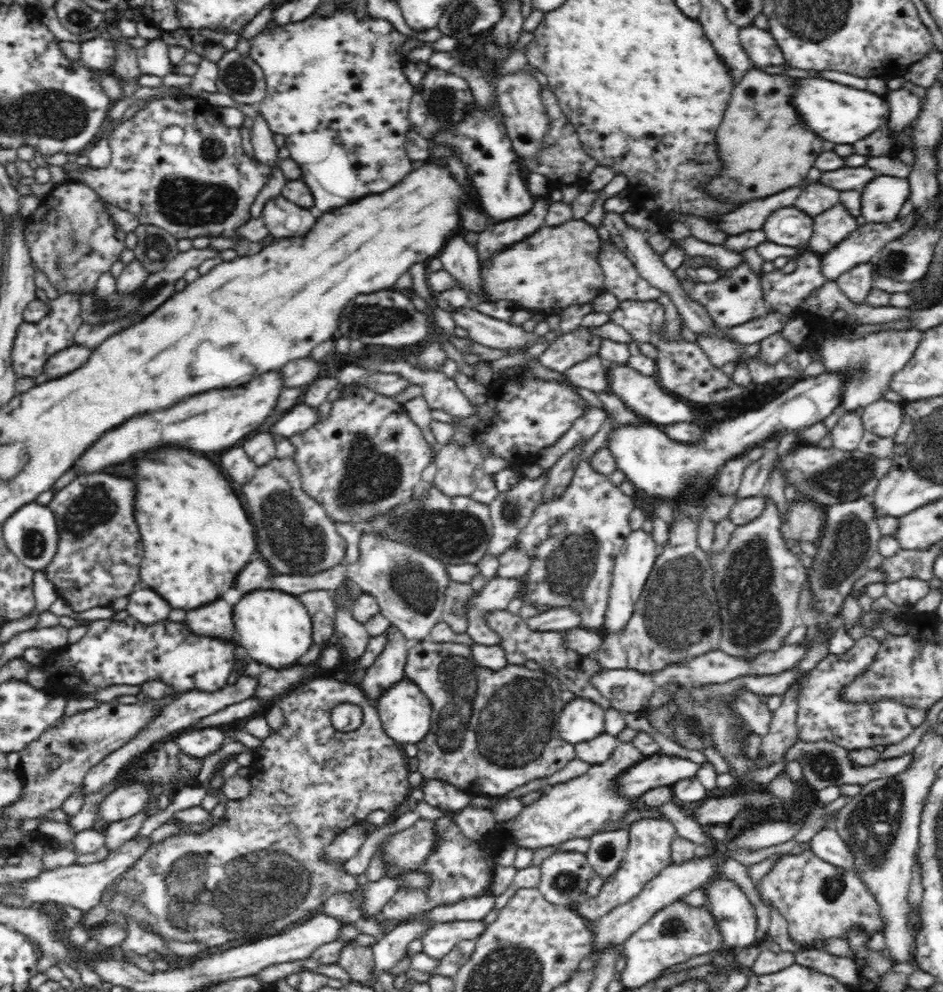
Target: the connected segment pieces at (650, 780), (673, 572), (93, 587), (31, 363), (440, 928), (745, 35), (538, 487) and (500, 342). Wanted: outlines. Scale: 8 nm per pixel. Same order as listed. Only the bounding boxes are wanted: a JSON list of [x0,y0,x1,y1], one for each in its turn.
[[620,755,700,800],[590,496,722,674],[43,474,142,614],[10,293,82,378],[422,921,486,960],[739,26,788,69],[487,470,549,557],[451,305,540,350]]

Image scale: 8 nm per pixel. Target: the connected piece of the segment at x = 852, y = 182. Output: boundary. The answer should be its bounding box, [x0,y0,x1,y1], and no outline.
[820,163,880,193]

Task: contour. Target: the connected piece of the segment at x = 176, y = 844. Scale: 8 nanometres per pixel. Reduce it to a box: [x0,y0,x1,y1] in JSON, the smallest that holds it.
[106,676,412,947]

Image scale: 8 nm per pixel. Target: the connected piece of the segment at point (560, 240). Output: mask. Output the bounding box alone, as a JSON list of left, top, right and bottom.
[480,219,605,310]

